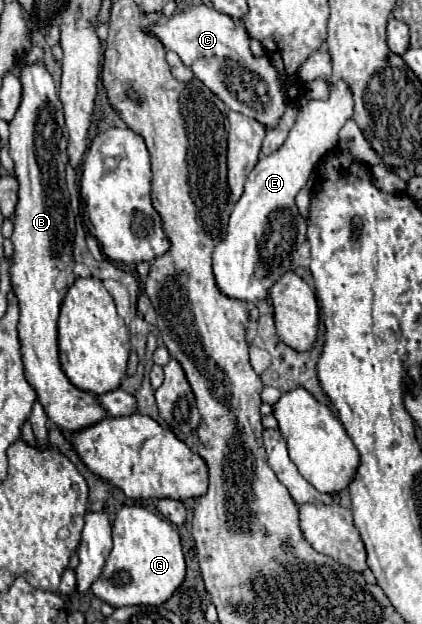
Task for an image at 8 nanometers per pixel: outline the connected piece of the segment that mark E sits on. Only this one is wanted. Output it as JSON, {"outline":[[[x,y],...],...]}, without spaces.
{"outline":[[[344,80],[336,82],[336,84],[328,82],[328,88],[330,88],[330,96],[326,100],[308,100],[308,104],[300,108],[298,118],[296,118],[286,142],[274,154],[260,158],[258,164],[254,166],[254,170],[248,174],[244,194],[240,196],[240,200],[236,202],[236,206],[230,214],[226,240],[222,240],[214,248],[214,254],[212,254],[216,284],[230,298],[238,298],[238,300],[244,300],[244,302],[264,300],[268,288],[284,272],[290,270],[292,252],[298,244],[298,238],[306,240],[306,222],[304,222],[304,216],[300,216],[300,212],[294,204],[294,196],[298,194],[298,190],[302,190],[306,186],[314,166],[336,146],[338,132],[346,124],[346,120],[352,118],[352,108],[354,108],[352,92],[350,92],[348,84],[344,84]]]}

